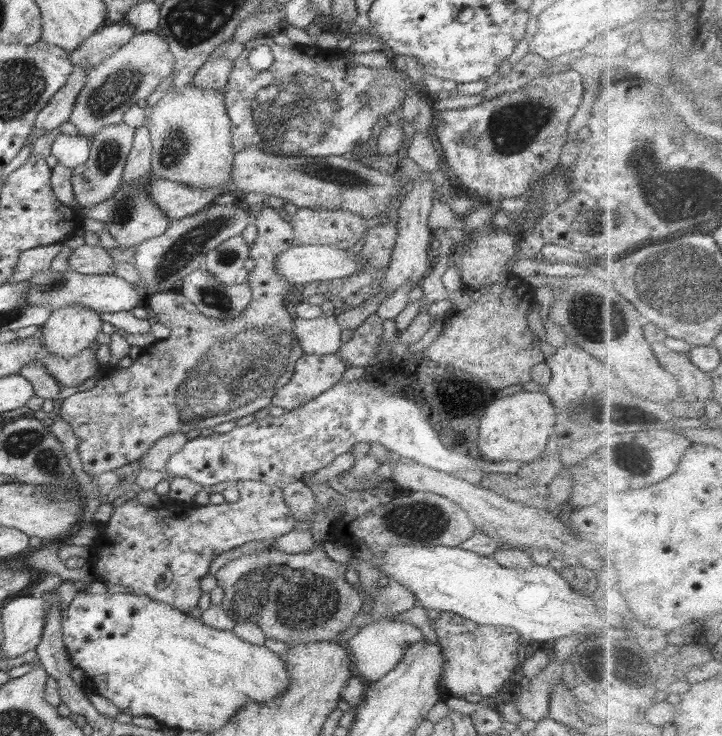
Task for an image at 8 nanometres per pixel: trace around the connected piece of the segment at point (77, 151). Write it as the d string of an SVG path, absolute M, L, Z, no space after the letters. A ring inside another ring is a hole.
M61 133L52 143L51 154L60 164L68 168L76 168L84 164L90 156L91 143L88 136L65 135Z

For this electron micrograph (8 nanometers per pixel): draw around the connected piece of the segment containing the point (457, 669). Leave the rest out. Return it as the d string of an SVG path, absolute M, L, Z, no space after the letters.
M440 613L438 619L431 620L431 627L445 656L444 686L456 697L466 694L492 697L522 663L522 649L518 643L521 634L517 630L476 624L454 613Z

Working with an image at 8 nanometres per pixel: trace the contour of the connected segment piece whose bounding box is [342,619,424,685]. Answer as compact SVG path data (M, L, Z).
M380 619L364 625L356 635L342 643L349 650L355 676L362 678L369 685L388 674L401 662L406 649L422 639L423 632L409 622Z

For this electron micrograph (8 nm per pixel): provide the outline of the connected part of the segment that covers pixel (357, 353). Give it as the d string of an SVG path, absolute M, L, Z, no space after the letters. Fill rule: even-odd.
M378 313L371 314L354 330L352 338L341 343L336 354L345 362L346 367L365 367L375 360L381 343L383 319Z

